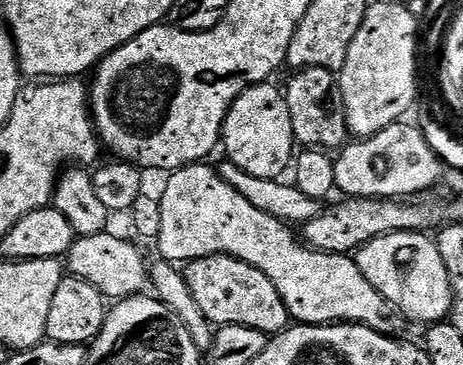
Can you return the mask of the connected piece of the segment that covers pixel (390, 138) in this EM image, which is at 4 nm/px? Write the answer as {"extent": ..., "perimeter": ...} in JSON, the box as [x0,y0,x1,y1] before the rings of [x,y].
{"extent":[336,124,447,199],"perimeter":[[[416,124],[388,125],[374,137],[353,139],[336,154],[336,192],[350,197],[413,199],[417,193],[433,189],[445,177],[447,166],[437,155]]]}

